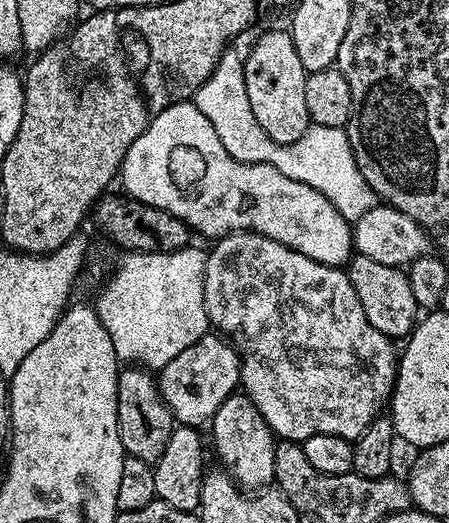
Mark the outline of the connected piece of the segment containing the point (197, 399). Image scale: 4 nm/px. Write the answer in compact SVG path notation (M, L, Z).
M208 332L203 335L197 344L185 348L181 356L175 356L169 364L165 364L162 370L158 371L157 381L159 391L165 400L165 404L171 409L171 416L181 426L194 426L203 428L215 417L217 408L230 394L236 393L241 382L241 355L234 345L226 337L215 332Z

